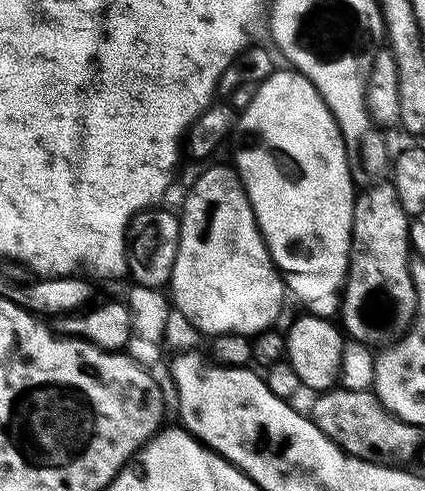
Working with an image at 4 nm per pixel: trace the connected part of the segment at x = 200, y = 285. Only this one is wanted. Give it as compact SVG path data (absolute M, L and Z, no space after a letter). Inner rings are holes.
M223 165L205 170L196 179L187 202L181 208L179 250L169 286L169 297L178 316L180 313L189 324L196 325L201 332L210 335L254 335L276 324L275 320L283 309L283 293L285 297L284 278L276 269L271 252L267 250L267 241L259 230L255 209L243 190L238 172L231 167L226 169Z

